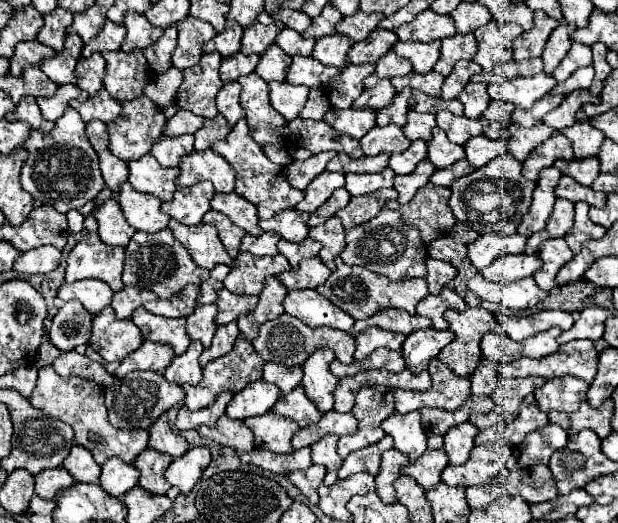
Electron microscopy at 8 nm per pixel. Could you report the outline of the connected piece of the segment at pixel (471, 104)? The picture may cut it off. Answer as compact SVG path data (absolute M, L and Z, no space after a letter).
M469 82L463 92L459 92L457 96L463 106L465 106L465 116L467 118L479 118L483 114L483 110L489 104L489 94L487 94L487 84L485 82Z

